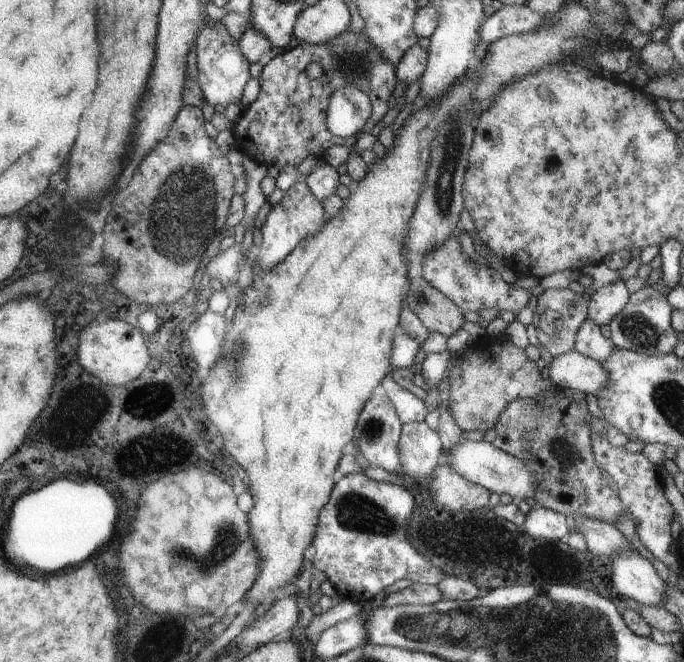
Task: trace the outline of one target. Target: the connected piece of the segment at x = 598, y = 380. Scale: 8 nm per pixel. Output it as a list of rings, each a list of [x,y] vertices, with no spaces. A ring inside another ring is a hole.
[[[576,350],[554,355],[548,367],[549,379],[558,389],[582,390],[585,395],[596,395],[608,384],[608,374],[602,363],[582,356]]]

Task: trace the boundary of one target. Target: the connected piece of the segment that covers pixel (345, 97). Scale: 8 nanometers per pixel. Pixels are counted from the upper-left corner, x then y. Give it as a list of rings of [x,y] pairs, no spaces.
[[[355,86],[338,88],[327,110],[329,130],[342,138],[358,136],[372,114],[373,105],[370,98]]]

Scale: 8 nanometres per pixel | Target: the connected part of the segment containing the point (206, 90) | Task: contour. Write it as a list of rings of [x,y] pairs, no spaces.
[[[216,20],[213,25],[204,26],[200,30],[199,41],[196,42],[198,76],[196,80],[203,89],[203,97],[212,106],[222,104],[226,107],[232,102],[240,102],[246,82],[251,79],[249,62],[240,50],[238,40],[228,32],[221,21]]]

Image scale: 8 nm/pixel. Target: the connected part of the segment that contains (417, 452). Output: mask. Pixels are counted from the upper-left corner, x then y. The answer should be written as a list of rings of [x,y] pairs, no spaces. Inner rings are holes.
[[[422,422],[403,424],[399,438],[399,458],[403,472],[418,482],[432,478],[439,464],[444,462],[442,436]]]

